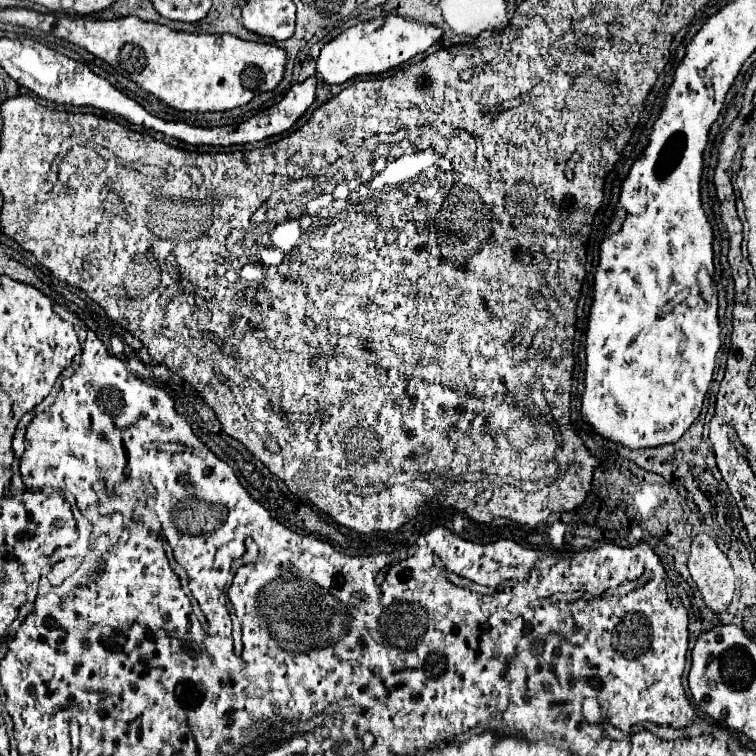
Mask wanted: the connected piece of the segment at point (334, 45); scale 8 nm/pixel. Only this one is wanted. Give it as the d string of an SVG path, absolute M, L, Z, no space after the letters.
M394 15L376 17L358 23L346 29L344 33L340 33L336 39L328 41L318 57L318 75L324 83L334 83L334 85L342 85L358 75L382 75L386 71L400 67L414 55L424 53L440 37L442 37L442 29L432 25L418 25Z

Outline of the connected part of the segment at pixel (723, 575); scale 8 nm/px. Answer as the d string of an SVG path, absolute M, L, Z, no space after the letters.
M696 535L692 539L688 569L704 603L716 615L726 611L734 595L734 573L728 557L718 549L712 537Z

